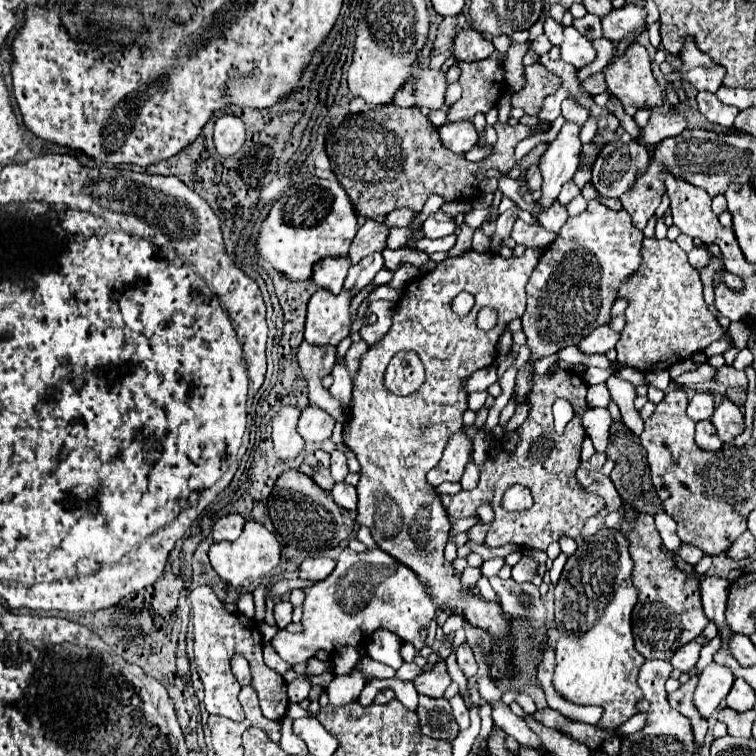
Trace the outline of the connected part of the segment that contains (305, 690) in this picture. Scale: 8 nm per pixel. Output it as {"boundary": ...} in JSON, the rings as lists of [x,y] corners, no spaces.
{"boundary":[[[304,677],[288,683],[288,697],[290,697],[290,701],[292,701],[292,703],[304,701],[304,699],[308,697],[308,693],[310,693],[310,687],[312,687],[310,681],[304,679]]]}

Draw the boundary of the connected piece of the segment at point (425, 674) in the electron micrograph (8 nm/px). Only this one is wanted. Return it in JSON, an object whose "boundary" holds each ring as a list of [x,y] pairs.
{"boundary":[[[446,661],[434,663],[428,671],[422,671],[422,673],[414,679],[414,685],[416,685],[418,693],[430,695],[430,697],[442,697],[450,683],[452,683],[452,679],[448,677]]]}

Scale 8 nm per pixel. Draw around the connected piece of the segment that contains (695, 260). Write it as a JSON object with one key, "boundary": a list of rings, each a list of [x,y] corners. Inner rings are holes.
{"boundary":[[[702,245],[702,247],[694,247],[694,249],[688,253],[688,261],[690,261],[690,265],[692,265],[692,267],[698,267],[698,269],[706,267],[706,265],[710,263],[710,259],[712,259],[712,253],[708,251],[706,245]]]}

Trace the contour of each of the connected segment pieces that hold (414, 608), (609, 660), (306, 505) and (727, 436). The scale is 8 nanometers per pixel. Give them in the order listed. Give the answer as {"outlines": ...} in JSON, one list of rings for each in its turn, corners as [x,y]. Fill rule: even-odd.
{"outlines":[[[[346,547],[340,553],[336,569],[332,573],[334,575],[330,577],[338,577],[338,581],[324,579],[304,589],[306,599],[302,605],[302,631],[287,633],[286,630],[279,630],[270,641],[284,661],[290,664],[305,662],[320,649],[328,653],[339,651],[342,647],[360,649],[364,641],[378,629],[396,633],[406,643],[412,643],[416,651],[424,647],[418,631],[430,625],[436,605],[428,595],[426,583],[422,583],[418,575],[414,575],[414,571],[398,563],[398,559],[394,559],[392,555],[386,555],[386,551],[382,551],[380,547],[366,549],[362,553]],[[332,613],[336,613],[336,617],[332,617]]],[[[604,527],[596,535],[590,535],[590,539],[578,539],[578,549],[568,557],[554,591],[556,629],[560,639],[556,643],[556,671],[552,685],[572,703],[604,707],[604,715],[600,719],[600,727],[604,729],[614,729],[630,719],[636,713],[634,703],[642,699],[636,679],[644,657],[634,649],[632,637],[632,611],[638,603],[638,589],[632,583],[632,571],[634,561],[630,561],[630,541],[618,529]]],[[[286,471],[278,477],[268,499],[268,509],[274,529],[282,535],[286,545],[308,553],[338,547],[354,531],[354,519],[350,511],[336,505],[330,491],[324,491],[300,471]]],[[[722,401],[714,415],[712,415],[712,425],[722,439],[722,443],[734,441],[738,435],[744,433],[744,415],[738,411],[738,407],[730,401]]]]}

